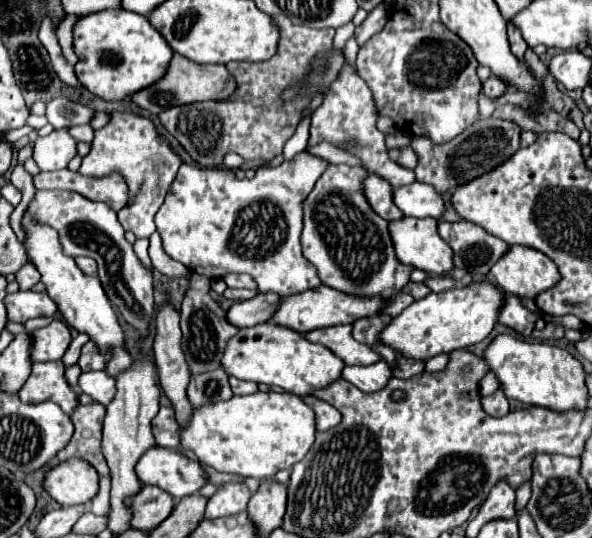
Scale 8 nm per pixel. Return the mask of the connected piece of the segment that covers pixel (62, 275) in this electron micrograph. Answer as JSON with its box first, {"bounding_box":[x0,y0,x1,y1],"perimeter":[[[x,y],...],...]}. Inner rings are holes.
{"bounding_box":[22,212,132,376],"perimeter":[[[28,212],[22,216],[22,228],[26,232],[26,240],[24,240],[24,248],[26,248],[26,256],[30,258],[30,262],[36,266],[36,270],[40,272],[40,282],[46,286],[46,294],[58,304],[58,310],[62,312],[64,320],[74,326],[78,332],[86,332],[90,334],[90,338],[106,352],[108,346],[114,348],[114,358],[108,364],[106,372],[110,372],[110,376],[116,376],[118,372],[122,372],[122,368],[130,366],[132,356],[128,354],[128,350],[124,348],[124,332],[118,324],[116,312],[110,306],[110,300],[106,300],[106,294],[102,290],[102,284],[98,278],[90,278],[86,274],[80,272],[80,268],[76,266],[72,256],[66,256],[62,252],[62,244],[58,240],[58,232],[48,226],[48,224],[40,224],[38,220],[34,220],[34,216]]]}

